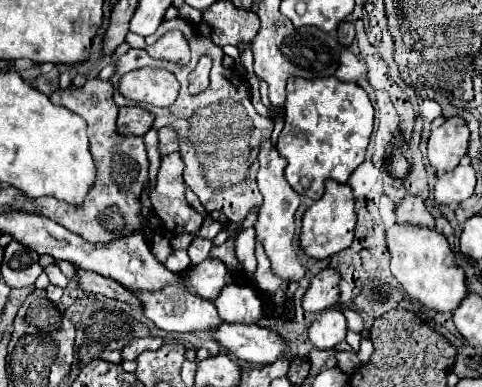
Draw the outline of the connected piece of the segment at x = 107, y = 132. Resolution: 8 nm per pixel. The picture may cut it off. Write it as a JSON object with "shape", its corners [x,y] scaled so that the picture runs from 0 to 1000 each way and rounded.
{"shape":[[[183,207],[170,227],[141,227],[108,238],[108,269],[133,274],[158,295],[166,295],[183,320],[183,357],[187,357],[187,393],[199,419],[199,475],[191,496],[183,496],[174,532],[158,537],[149,527],[133,527],[108,512],[83,512],[91,527],[91,558],[116,568],[137,594],[158,599],[187,630],[203,625],[232,625],[278,599],[303,599],[303,568],[295,558],[295,522],[290,506],[299,491],[311,486],[307,460],[307,393],[295,357],[257,357],[241,341],[241,295],[245,274],[232,258],[237,217],[228,207]]]}

